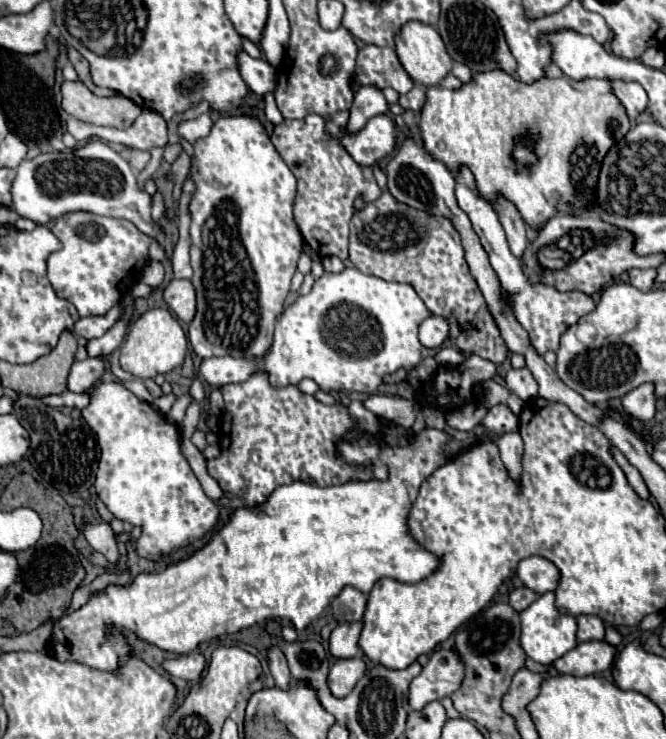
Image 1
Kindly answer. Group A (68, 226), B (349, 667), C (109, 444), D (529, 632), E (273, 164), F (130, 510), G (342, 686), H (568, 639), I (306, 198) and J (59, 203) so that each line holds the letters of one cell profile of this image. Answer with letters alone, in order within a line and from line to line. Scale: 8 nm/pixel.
A
B G
C F
D H
E
I
J

